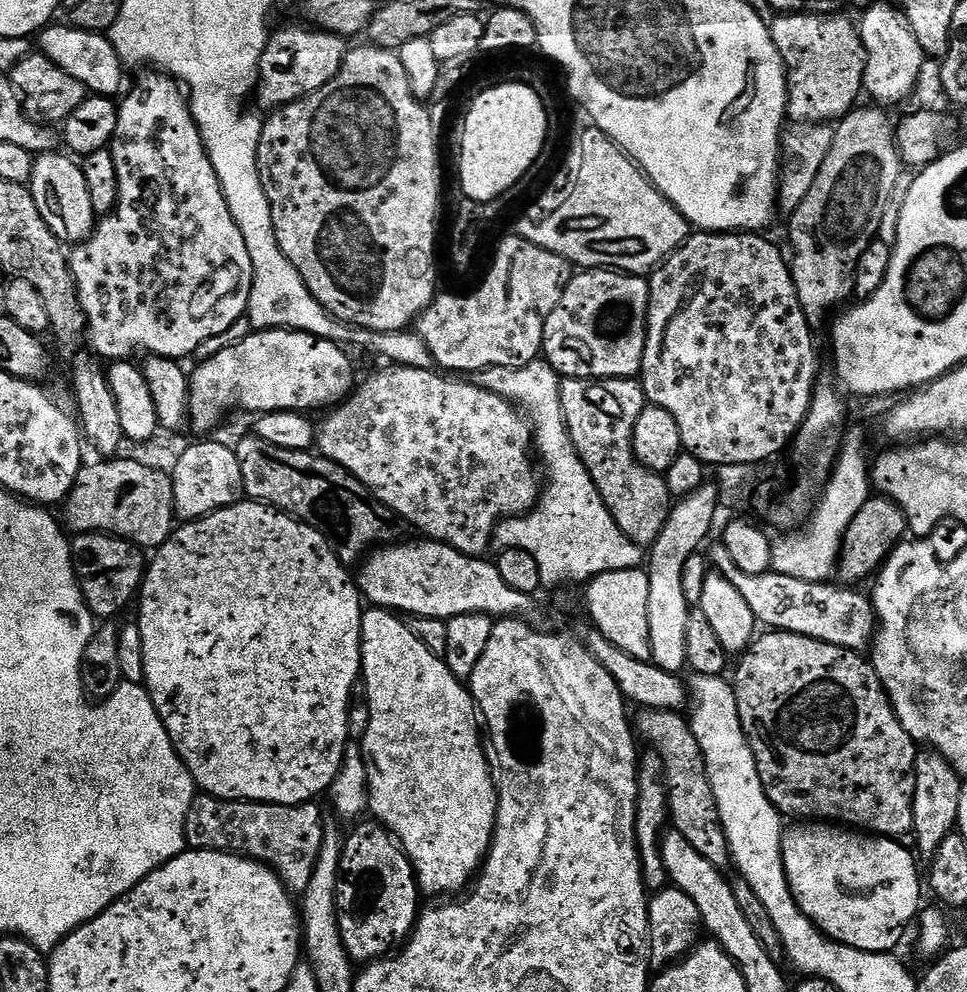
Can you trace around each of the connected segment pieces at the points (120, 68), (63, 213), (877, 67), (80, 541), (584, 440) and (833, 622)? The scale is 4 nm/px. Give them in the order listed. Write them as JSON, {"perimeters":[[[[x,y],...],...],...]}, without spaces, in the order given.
{"perimeters":[[[[49,23],[39,33],[39,51],[42,55],[50,58],[50,62],[54,62],[54,66],[66,70],[66,74],[70,74],[70,78],[78,78],[78,82],[82,82],[82,86],[89,93],[115,97],[116,91],[124,84],[126,68],[107,35],[78,30],[67,23],[64,23],[65,25],[56,23]]],[[[60,150],[37,155],[30,189],[46,225],[50,226],[53,234],[63,238],[69,245],[75,246],[88,239],[96,229],[98,217],[94,202],[90,200],[90,186],[86,186],[86,174],[71,155]]],[[[873,2],[870,7],[863,9],[861,20],[858,20],[862,46],[866,46],[868,55],[868,69],[864,75],[864,86],[867,95],[872,95],[877,105],[889,106],[888,104],[900,104],[916,88],[916,83],[920,80],[920,75],[924,72],[926,57],[922,46],[918,46],[918,38],[914,36],[914,30],[910,22],[904,17],[903,12],[896,7],[895,3],[880,4]]],[[[82,532],[73,535],[70,543],[76,581],[88,604],[88,611],[96,618],[116,618],[112,616],[137,599],[144,583],[145,553],[131,540],[123,540],[121,536],[112,536],[108,532]]],[[[564,378],[560,381],[560,401],[564,411],[564,425],[568,427],[568,437],[574,442],[598,494],[602,494],[602,502],[606,502],[606,510],[614,518],[614,522],[630,538],[630,542],[641,546],[651,546],[662,534],[668,516],[672,512],[674,498],[668,489],[663,475],[651,472],[634,454],[634,422],[638,422],[638,414],[646,406],[643,383],[636,378],[609,378],[606,380],[574,380]]],[[[716,542],[710,551],[710,564],[742,593],[750,610],[754,610],[757,625],[765,629],[802,634],[806,638],[830,642],[859,653],[873,643],[878,627],[876,612],[872,609],[871,599],[865,593],[863,596],[855,592],[852,589],[855,587],[790,578],[790,574],[778,574],[771,570],[762,574],[746,574],[746,570],[738,570],[738,566],[734,566],[734,558],[730,558],[730,550],[726,550],[722,542]]]]}

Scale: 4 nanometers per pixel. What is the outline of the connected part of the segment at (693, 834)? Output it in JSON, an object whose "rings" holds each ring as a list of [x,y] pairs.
{"rings":[[[645,708],[635,713],[634,728],[639,739],[641,741],[644,739],[648,743],[647,747],[656,753],[660,767],[664,769],[664,787],[668,789],[668,814],[671,827],[678,834],[682,834],[682,838],[686,838],[686,842],[690,842],[690,846],[694,846],[694,850],[698,850],[698,854],[706,858],[706,862],[724,870],[732,864],[732,851],[728,845],[726,830],[722,826],[722,818],[718,814],[714,786],[710,786],[698,738],[694,738],[691,723],[682,717],[680,712]]]}

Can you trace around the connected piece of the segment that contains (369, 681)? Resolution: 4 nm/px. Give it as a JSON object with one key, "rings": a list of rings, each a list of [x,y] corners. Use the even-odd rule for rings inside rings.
{"rings":[[[375,606],[369,607],[367,611],[363,613],[360,617],[360,654],[362,657],[362,688],[364,688],[368,693],[366,693],[366,699],[368,702],[368,719],[362,728],[362,741],[364,740],[364,748],[362,747],[362,755],[364,757],[364,765],[366,766],[366,774],[368,775],[368,802],[367,807],[372,808],[371,815],[375,819],[379,820],[380,823],[388,827],[388,831],[396,837],[397,842],[400,843],[401,848],[404,849],[405,854],[408,856],[408,861],[412,863],[412,869],[416,872],[416,882],[421,891],[421,893],[427,894],[428,892],[432,896],[440,896],[443,892],[456,892],[459,888],[467,889],[469,885],[473,883],[474,877],[479,873],[482,867],[482,861],[485,856],[488,855],[488,847],[492,844],[492,831],[496,829],[496,797],[498,795],[498,780],[494,775],[493,765],[490,763],[489,753],[486,751],[484,753],[484,748],[480,745],[480,736],[482,740],[482,724],[478,719],[478,709],[475,700],[472,699],[472,693],[467,687],[458,679],[458,677],[453,674],[449,668],[444,665],[443,659],[434,655],[434,653],[426,647],[426,645],[421,642],[421,640],[416,637],[410,629],[408,629],[407,623],[395,611],[389,610],[387,608],[377,608]]]}

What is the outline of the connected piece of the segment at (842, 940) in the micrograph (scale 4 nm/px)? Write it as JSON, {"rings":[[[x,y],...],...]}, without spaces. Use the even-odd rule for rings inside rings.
{"rings":[[[796,822],[793,828],[789,827],[782,838],[782,862],[786,870],[786,878],[790,890],[794,894],[794,898],[798,902],[798,906],[818,925],[820,931],[828,937],[829,940],[836,940],[840,944],[845,944],[851,948],[857,948],[863,952],[892,952],[900,944],[900,939],[904,936],[904,927],[908,923],[917,919],[918,913],[921,911],[920,904],[920,884],[922,888],[922,872],[916,869],[917,857],[911,851],[907,852],[903,848],[901,841],[896,838],[886,836],[878,836],[869,834],[863,830],[853,830],[848,826],[833,827],[828,822]]]}

